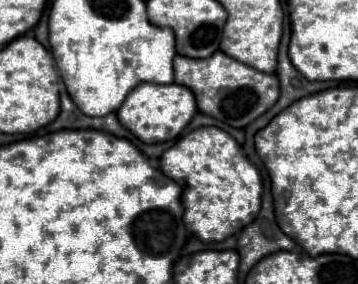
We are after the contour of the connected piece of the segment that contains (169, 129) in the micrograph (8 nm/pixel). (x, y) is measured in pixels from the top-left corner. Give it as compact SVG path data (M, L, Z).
M141 82L137 88L129 92L125 102L117 110L117 116L119 122L125 128L129 128L141 142L157 144L165 140L175 140L183 132L183 128L191 122L195 112L197 112L197 104L189 88L183 88L181 84Z

